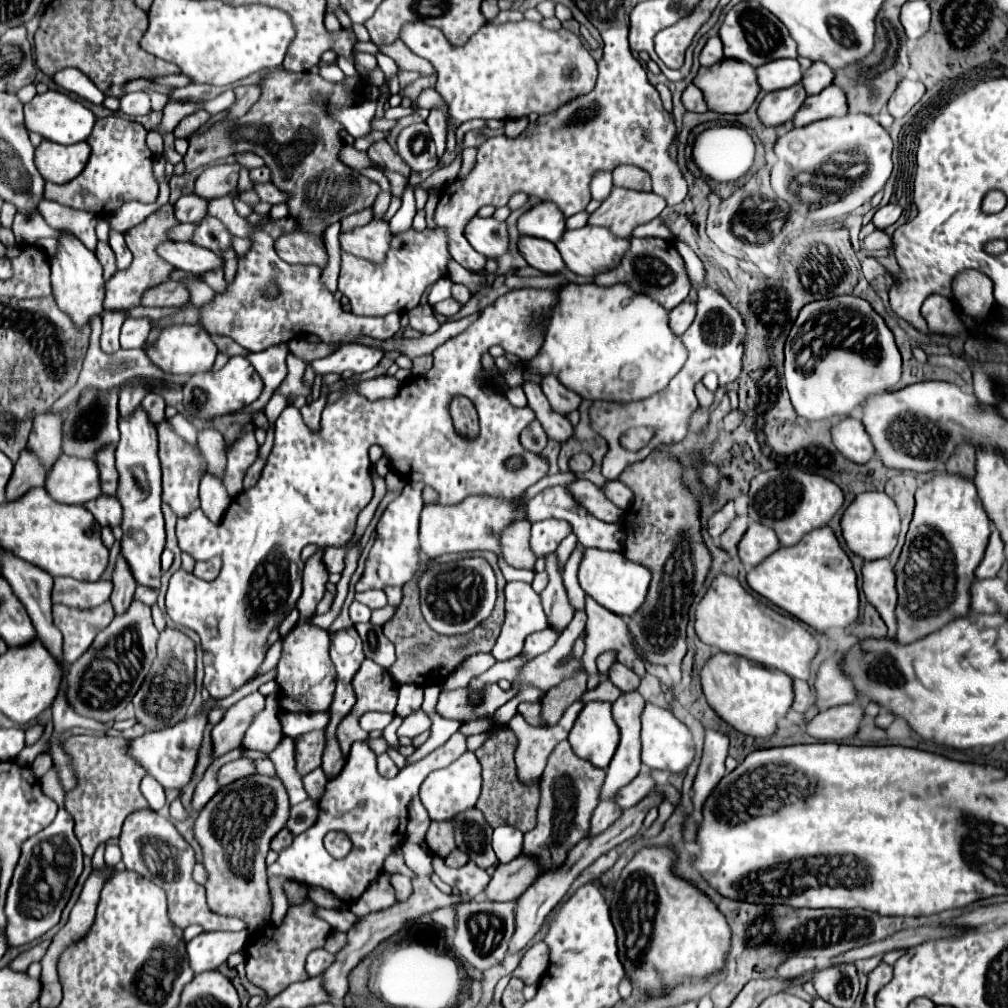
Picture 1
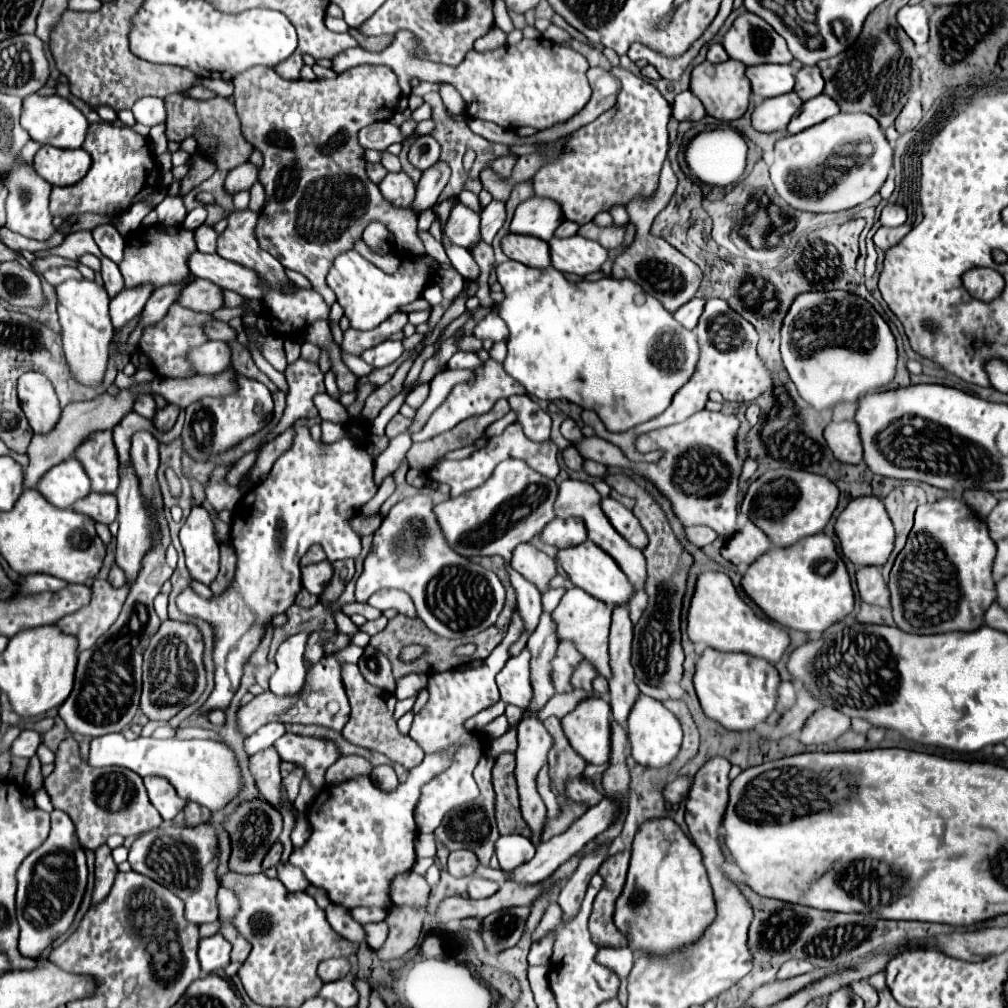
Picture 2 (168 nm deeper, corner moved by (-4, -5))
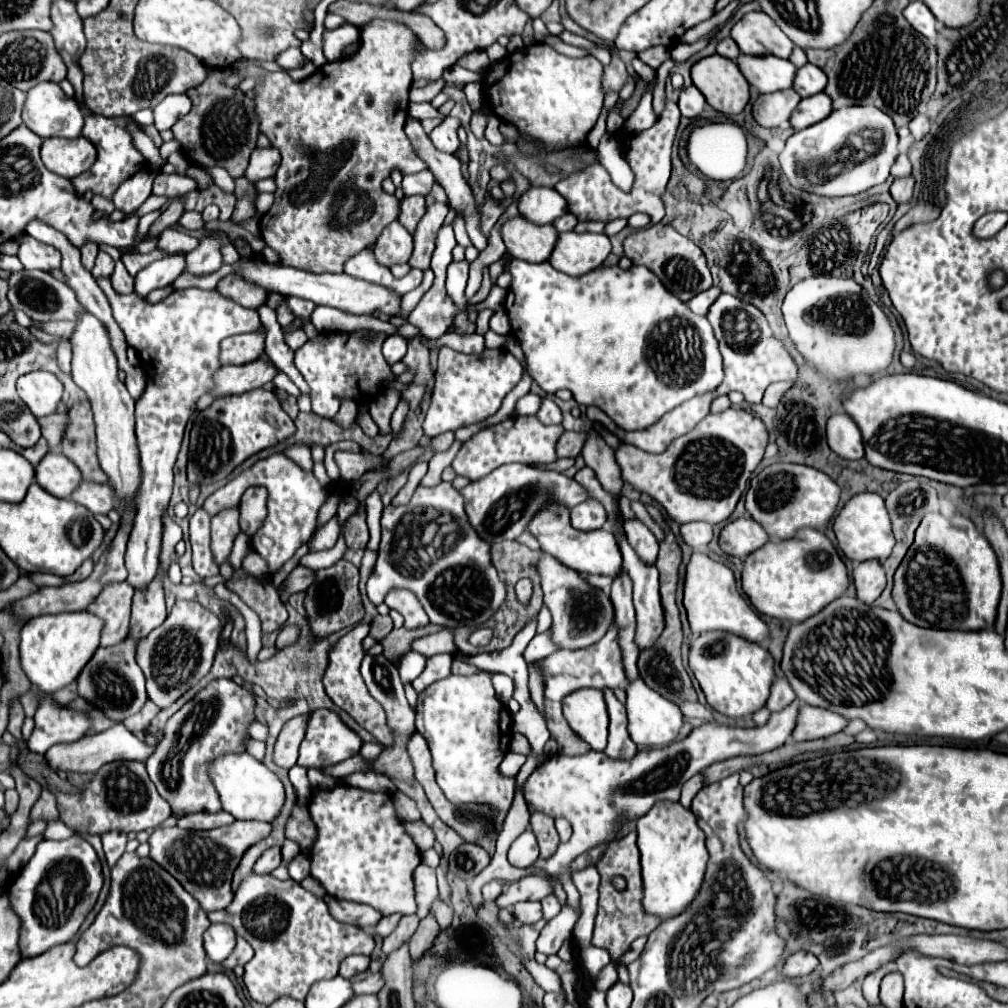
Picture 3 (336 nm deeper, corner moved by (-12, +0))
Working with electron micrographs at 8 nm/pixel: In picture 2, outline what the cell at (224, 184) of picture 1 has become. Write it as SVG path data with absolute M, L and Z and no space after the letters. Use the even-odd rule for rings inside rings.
M252 162L240 164L238 168L234 168L234 170L228 172L226 190L228 190L230 194L242 192L242 190L250 190L252 184L258 180L258 172L260 172L260 170L258 170Z

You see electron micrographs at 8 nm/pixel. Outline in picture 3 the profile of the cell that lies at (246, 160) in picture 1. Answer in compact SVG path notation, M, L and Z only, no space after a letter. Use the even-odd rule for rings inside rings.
M208 71L208 77L202 85L190 89L186 95L192 101L190 113L180 117L172 131L174 137L182 143L182 151L198 163L224 167L232 177L244 175L248 157L256 147L258 139L258 119L254 115L254 103L242 91L224 85L226 73Z

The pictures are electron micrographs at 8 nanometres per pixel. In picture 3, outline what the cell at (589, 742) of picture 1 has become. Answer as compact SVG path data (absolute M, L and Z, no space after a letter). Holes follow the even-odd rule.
M578 689L564 701L564 717L594 751L604 751L608 743L608 711L600 689Z

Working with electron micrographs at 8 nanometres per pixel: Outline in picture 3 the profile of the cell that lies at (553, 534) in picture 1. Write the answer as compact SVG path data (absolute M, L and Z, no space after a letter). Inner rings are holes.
M586 499L584 503L576 505L570 511L570 525L578 531L594 531L594 529L602 529L602 525L606 523L606 511L604 507L594 501L594 499Z

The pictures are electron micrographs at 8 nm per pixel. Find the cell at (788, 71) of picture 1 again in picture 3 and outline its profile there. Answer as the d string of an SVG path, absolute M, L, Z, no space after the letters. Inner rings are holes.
M740 55L736 59L746 81L756 87L760 93L774 93L782 89L790 89L796 77L796 67L788 59L780 59L774 55L766 57L750 57Z

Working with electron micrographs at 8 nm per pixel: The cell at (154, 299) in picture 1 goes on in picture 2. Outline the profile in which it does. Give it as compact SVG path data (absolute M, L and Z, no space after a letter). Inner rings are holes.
M198 278L182 290L178 302L190 310L212 314L214 310L224 306L224 294L220 286L214 286L214 282Z

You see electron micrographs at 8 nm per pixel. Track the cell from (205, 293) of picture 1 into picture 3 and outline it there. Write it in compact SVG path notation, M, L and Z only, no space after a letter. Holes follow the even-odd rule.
M260 305L258 315L262 319L262 325L266 327L266 353L272 359L272 363L284 371L302 393L308 393L308 385L304 381L304 377L300 375L300 371L294 367L294 351L284 343L282 339L282 327L276 321L276 311L270 309L268 305Z

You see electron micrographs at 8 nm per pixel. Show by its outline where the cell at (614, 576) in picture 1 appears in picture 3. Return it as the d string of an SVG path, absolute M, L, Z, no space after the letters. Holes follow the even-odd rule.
M550 505L550 509L540 511L532 521L528 531L540 541L542 551L550 553L552 557L556 557L560 563L568 565L570 569L578 571L578 573L586 573L586 575L604 575L604 577L618 577L618 573L622 573L622 555L616 543L616 537L604 529L598 531L576 531L570 525L570 511L560 505Z

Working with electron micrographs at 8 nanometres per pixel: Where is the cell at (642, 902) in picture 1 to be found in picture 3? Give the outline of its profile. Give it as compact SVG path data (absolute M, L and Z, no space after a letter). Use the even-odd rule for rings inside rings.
M660 801L654 805L638 819L638 849L642 859L644 911L648 915L656 915L660 921L684 913L690 907L690 901L698 897L708 863L704 831L696 825L692 811L672 801Z

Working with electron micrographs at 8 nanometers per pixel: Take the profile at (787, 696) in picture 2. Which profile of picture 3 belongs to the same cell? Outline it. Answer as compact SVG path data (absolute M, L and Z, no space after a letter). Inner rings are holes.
M776 677L776 681L772 683L772 689L770 689L766 707L770 711L780 711L786 705L790 705L794 699L796 699L796 693L794 693L794 689L790 689L790 683L786 681L786 677Z

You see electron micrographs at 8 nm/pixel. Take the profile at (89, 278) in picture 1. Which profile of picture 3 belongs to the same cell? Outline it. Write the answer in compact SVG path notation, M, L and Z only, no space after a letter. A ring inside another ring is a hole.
M78 313L76 329L70 337L72 343L72 379L88 395L96 421L98 435L98 459L102 471L108 475L110 485L120 499L118 513L124 513L124 499L136 497L140 485L140 465L138 447L134 435L134 399L130 397L126 385L118 379L118 361L110 345L110 335L102 321L94 319L92 313Z

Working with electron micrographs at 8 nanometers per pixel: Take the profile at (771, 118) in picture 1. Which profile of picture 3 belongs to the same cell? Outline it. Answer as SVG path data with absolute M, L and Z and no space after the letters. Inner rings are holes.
M794 89L762 95L758 99L758 107L754 109L754 119L762 127L780 127L790 119L800 99L802 97Z

